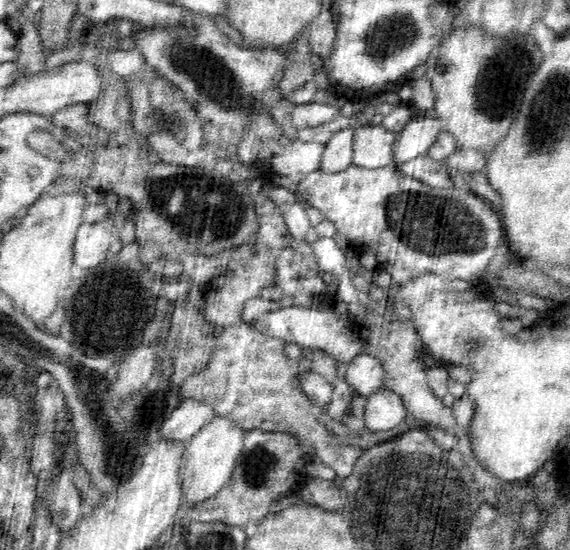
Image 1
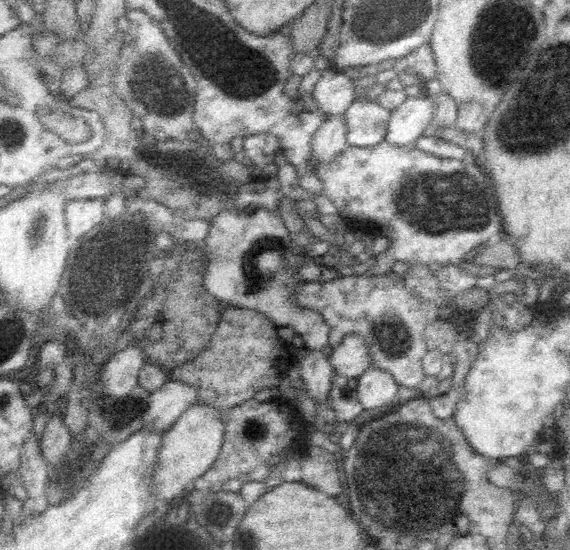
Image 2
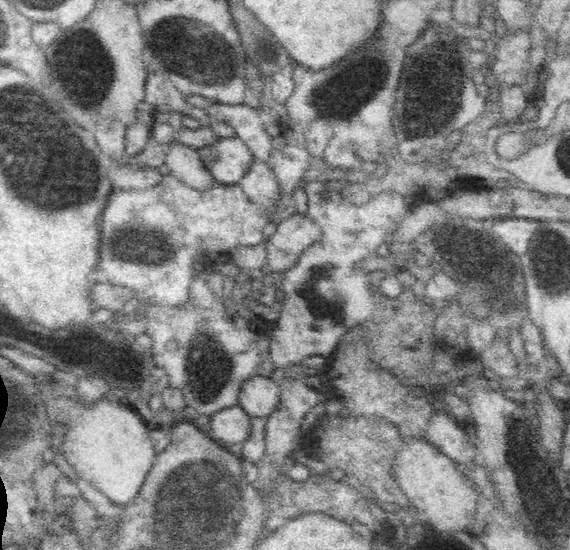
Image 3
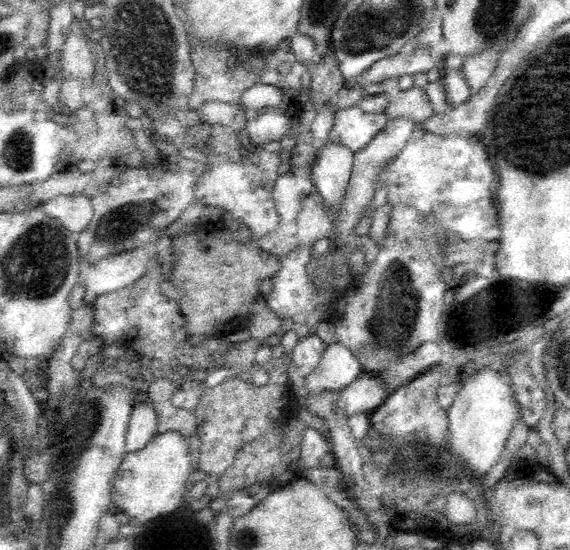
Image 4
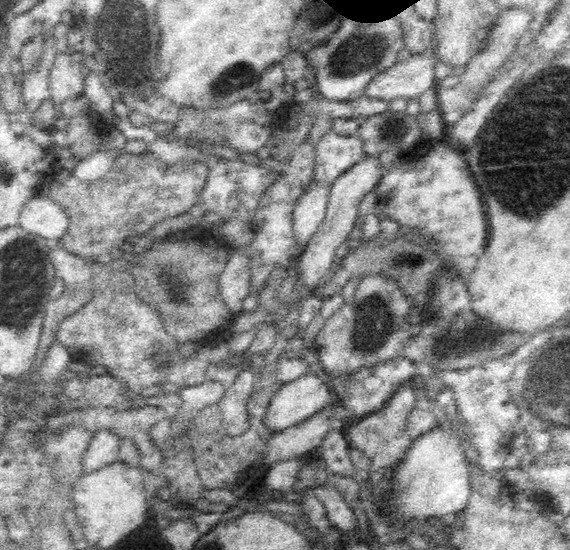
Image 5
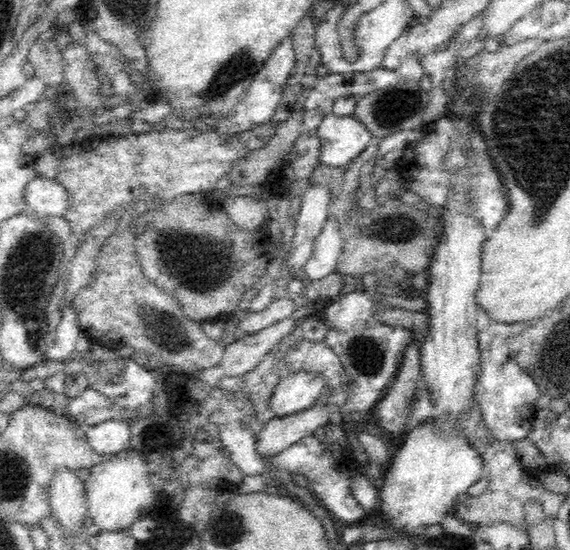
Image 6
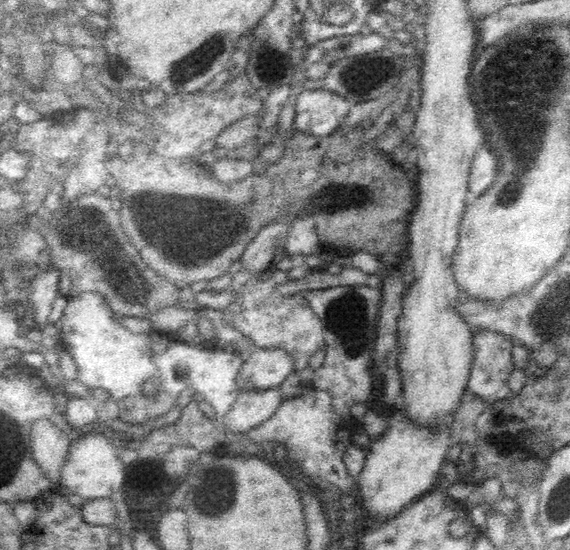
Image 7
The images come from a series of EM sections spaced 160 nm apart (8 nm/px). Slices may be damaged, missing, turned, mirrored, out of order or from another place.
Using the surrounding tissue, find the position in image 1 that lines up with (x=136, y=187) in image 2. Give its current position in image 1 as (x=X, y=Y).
(x=138, y=214)

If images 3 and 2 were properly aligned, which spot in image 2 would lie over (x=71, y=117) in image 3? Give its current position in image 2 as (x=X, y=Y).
(x=513, y=73)

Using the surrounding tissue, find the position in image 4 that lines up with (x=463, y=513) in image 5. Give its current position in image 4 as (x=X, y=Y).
(x=494, y=485)

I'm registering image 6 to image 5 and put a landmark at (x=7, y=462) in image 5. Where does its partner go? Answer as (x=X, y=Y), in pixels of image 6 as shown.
(x=22, y=447)

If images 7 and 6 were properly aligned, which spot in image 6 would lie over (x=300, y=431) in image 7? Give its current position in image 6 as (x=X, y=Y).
(x=317, y=463)

